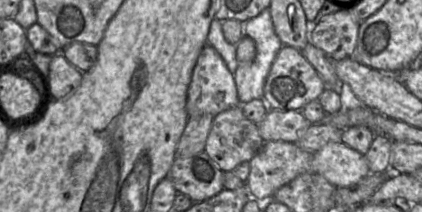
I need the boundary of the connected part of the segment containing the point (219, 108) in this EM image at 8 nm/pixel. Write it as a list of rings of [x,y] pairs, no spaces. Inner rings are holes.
[[[210,45],[201,50],[194,66],[187,91],[186,110],[188,117],[213,116],[240,105],[234,75],[228,70],[220,54]]]

